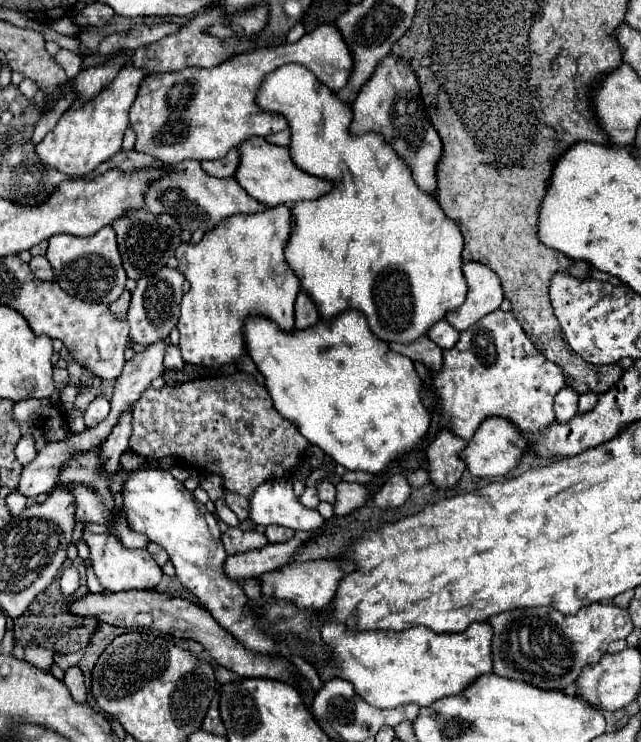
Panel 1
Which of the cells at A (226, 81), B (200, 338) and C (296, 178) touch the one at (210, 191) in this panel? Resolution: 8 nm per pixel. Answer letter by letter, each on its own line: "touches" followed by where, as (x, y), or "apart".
A: touches (186, 160)
B: touches (234, 216)
C: touches (249, 193)

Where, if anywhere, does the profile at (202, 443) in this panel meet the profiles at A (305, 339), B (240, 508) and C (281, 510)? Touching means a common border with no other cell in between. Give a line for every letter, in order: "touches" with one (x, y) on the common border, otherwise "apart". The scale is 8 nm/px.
A: touches (285, 417)
B: touches (237, 492)
C: touches (263, 482)

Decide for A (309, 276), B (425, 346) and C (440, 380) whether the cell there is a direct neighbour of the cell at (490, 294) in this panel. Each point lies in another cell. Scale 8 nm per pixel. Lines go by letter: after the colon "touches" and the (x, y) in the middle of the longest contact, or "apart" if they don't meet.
A: touches (466, 291)
B: apart
C: touches (479, 319)

